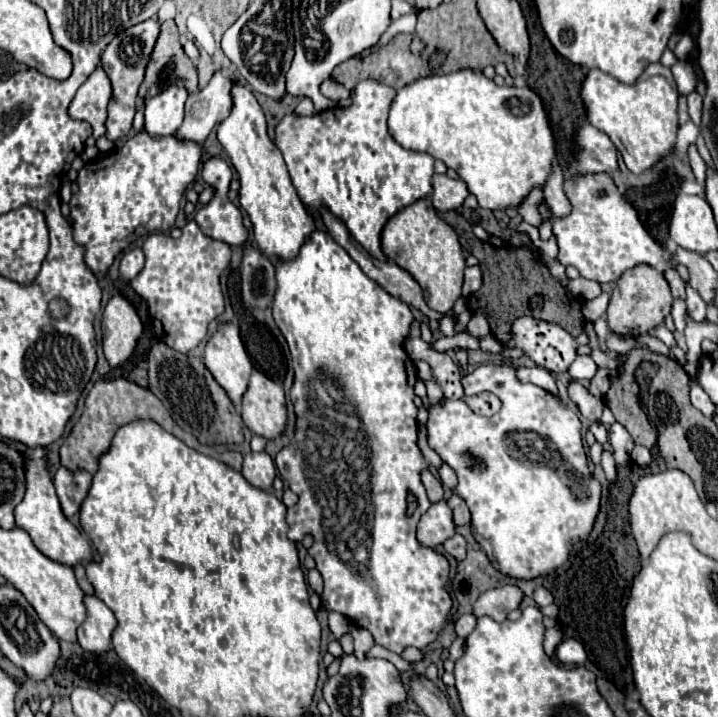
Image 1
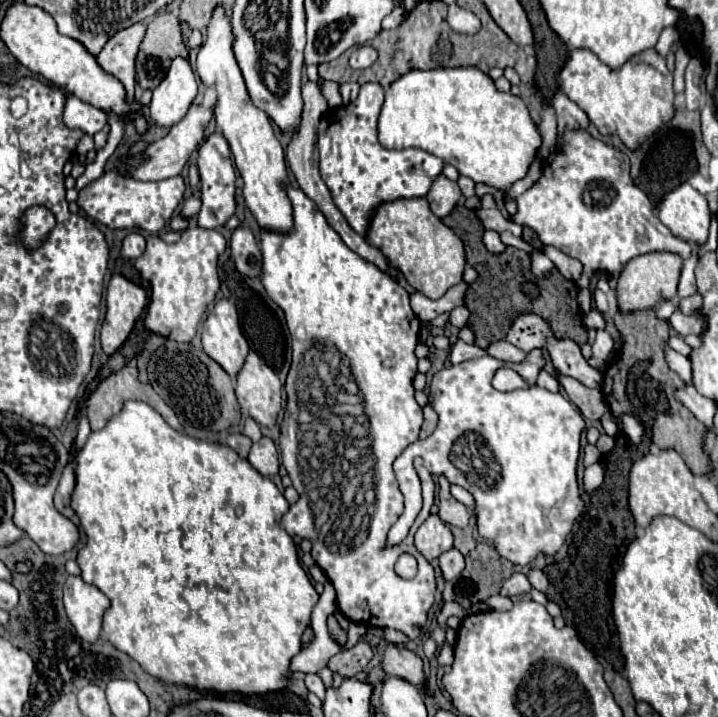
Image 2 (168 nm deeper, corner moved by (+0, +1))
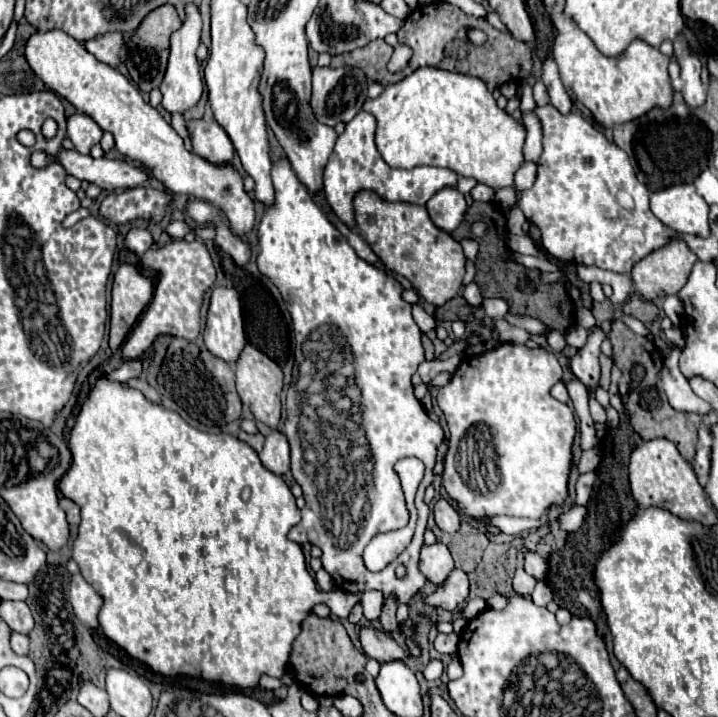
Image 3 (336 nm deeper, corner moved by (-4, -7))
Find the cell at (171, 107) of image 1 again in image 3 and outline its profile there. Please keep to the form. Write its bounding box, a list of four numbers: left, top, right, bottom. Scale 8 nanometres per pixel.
[160,3,204,113]

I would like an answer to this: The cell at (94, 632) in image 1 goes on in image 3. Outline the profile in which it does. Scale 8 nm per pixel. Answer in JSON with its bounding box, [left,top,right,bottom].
[70,573,102,629]

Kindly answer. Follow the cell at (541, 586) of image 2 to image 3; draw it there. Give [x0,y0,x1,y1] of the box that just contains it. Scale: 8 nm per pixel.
[524,551,548,579]

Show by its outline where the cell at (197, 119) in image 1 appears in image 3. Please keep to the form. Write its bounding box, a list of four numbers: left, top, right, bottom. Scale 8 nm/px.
[56,149,148,191]

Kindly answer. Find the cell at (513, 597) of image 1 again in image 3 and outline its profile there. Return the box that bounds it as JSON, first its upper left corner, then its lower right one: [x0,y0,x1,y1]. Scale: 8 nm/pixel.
[514,567,536,597]

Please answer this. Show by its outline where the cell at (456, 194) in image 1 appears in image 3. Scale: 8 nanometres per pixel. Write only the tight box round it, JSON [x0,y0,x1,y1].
[426,187,466,233]

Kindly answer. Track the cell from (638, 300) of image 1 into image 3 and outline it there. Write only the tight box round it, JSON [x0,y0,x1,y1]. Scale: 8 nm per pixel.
[632,237,698,301]

